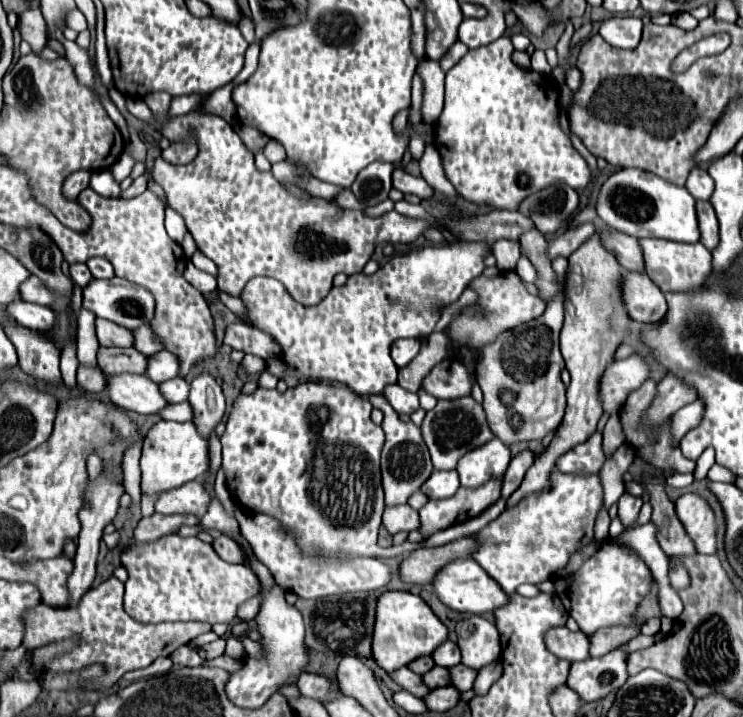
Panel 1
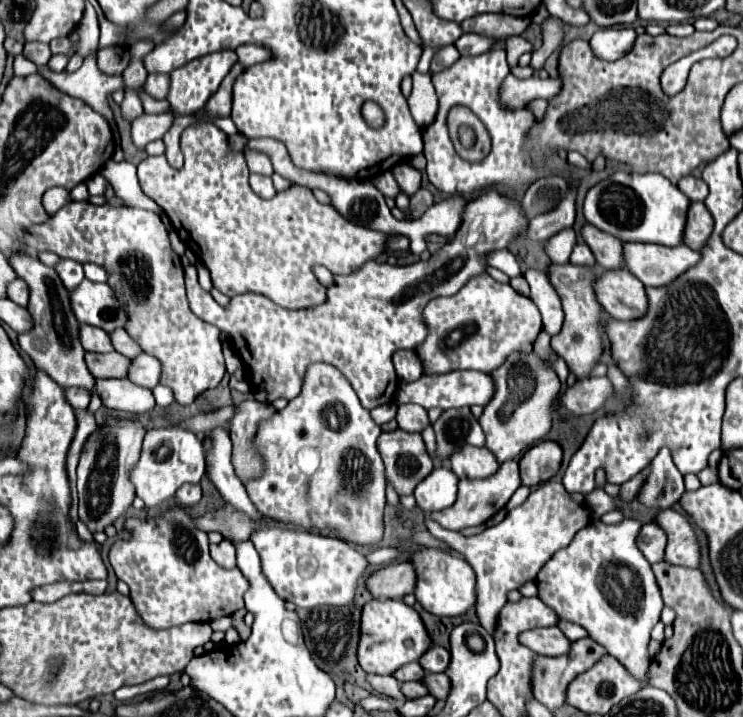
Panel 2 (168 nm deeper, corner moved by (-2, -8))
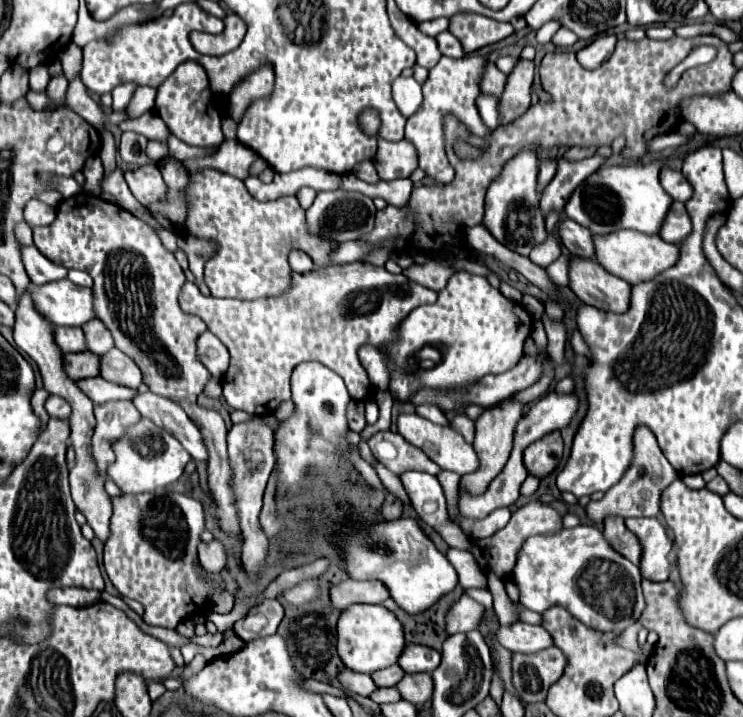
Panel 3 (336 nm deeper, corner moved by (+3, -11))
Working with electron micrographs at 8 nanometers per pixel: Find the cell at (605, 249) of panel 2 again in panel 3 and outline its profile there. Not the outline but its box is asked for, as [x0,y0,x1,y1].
[558,219,594,259]

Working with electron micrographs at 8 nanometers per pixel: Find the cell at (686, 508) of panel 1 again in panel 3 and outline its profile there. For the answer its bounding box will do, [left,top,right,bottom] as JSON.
[624,517,672,581]

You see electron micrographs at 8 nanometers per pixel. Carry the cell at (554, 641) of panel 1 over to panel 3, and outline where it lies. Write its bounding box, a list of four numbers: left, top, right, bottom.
[496,623,552,653]

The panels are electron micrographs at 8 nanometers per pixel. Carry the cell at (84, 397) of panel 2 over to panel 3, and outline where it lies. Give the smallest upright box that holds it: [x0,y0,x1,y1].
[44,395,70,419]

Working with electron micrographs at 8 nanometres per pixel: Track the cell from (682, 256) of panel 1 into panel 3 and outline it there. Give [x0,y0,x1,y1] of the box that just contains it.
[594,231,678,285]

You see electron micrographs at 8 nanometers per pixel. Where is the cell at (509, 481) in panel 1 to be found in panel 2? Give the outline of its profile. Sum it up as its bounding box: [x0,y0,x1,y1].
[519,442,561,486]

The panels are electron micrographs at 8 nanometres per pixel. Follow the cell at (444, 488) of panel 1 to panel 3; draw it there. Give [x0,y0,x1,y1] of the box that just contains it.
[400,471,470,551]

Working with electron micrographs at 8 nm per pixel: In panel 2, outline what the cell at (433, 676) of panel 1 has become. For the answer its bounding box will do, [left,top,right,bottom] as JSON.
[401,680,427,698]

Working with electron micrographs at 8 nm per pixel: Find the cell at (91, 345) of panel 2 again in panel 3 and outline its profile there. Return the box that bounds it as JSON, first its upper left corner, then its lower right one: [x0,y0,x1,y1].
[54,327,86,353]

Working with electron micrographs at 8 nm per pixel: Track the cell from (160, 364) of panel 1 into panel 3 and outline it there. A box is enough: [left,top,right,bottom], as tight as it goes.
[100,349,142,389]

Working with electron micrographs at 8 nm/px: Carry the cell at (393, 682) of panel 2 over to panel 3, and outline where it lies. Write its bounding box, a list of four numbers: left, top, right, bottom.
[338,667,376,697]

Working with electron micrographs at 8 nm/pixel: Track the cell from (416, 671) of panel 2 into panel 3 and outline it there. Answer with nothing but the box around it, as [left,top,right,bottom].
[372,665,404,687]

